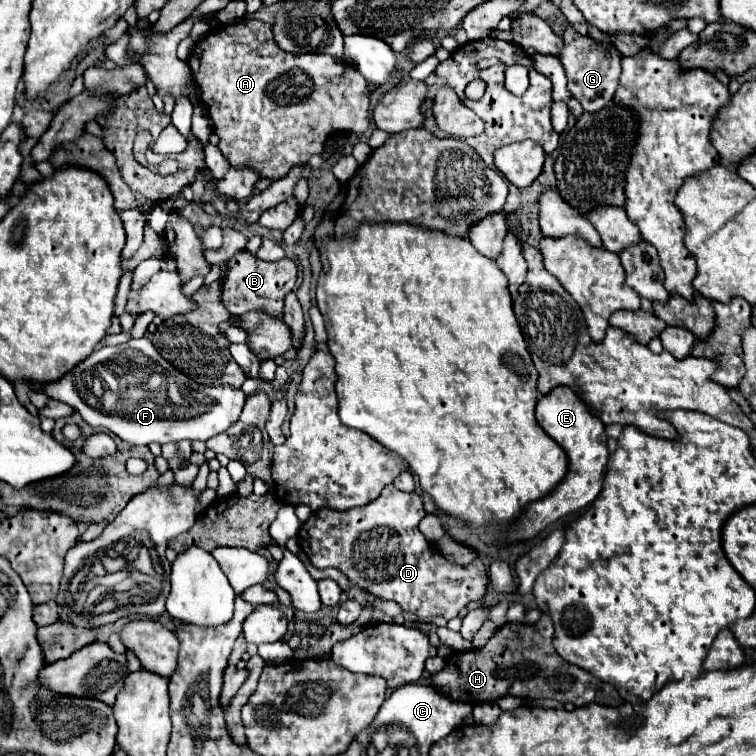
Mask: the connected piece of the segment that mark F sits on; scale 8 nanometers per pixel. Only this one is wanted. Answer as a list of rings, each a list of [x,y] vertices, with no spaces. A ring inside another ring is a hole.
[[[148,339],[102,347],[58,381],[44,383],[40,389],[50,399],[74,407],[88,425],[114,433],[132,445],[164,445],[182,439],[206,441],[226,431],[230,423],[236,423],[246,401],[246,395],[236,387],[208,387],[188,379],[172,367]],[[144,373],[150,373],[146,381],[148,395],[144,395]]]

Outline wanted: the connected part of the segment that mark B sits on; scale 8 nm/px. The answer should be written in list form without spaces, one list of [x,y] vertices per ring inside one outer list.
[[[240,251],[228,263],[228,273],[222,281],[222,303],[232,315],[242,315],[248,311],[264,311],[274,319],[282,319],[284,297],[296,287],[296,263],[288,257],[282,261],[262,261],[248,251]]]

